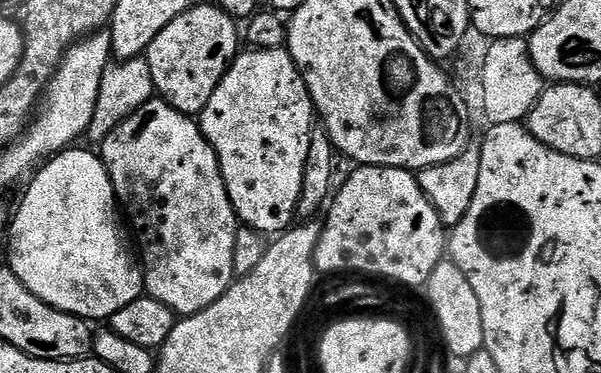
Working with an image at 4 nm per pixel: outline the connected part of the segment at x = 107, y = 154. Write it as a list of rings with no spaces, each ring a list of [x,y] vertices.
[[[153,98],[147,100],[137,112],[127,116],[99,145],[98,152],[104,161],[104,165],[108,167],[108,177],[112,179],[119,207],[122,209],[123,215],[124,212],[128,215],[128,220],[132,223],[133,230],[136,231],[136,240],[140,243],[141,261],[139,260],[139,263],[142,265],[144,274],[144,292],[158,302],[165,304],[171,312],[175,312],[180,318],[198,314],[202,310],[206,310],[206,306],[218,302],[218,298],[222,298],[222,294],[226,294],[228,287],[234,283],[236,276],[234,270],[234,238],[236,237],[238,221],[220,173],[218,158],[212,147],[208,145],[208,139],[200,131],[199,123],[189,113],[171,108],[163,98]]]

